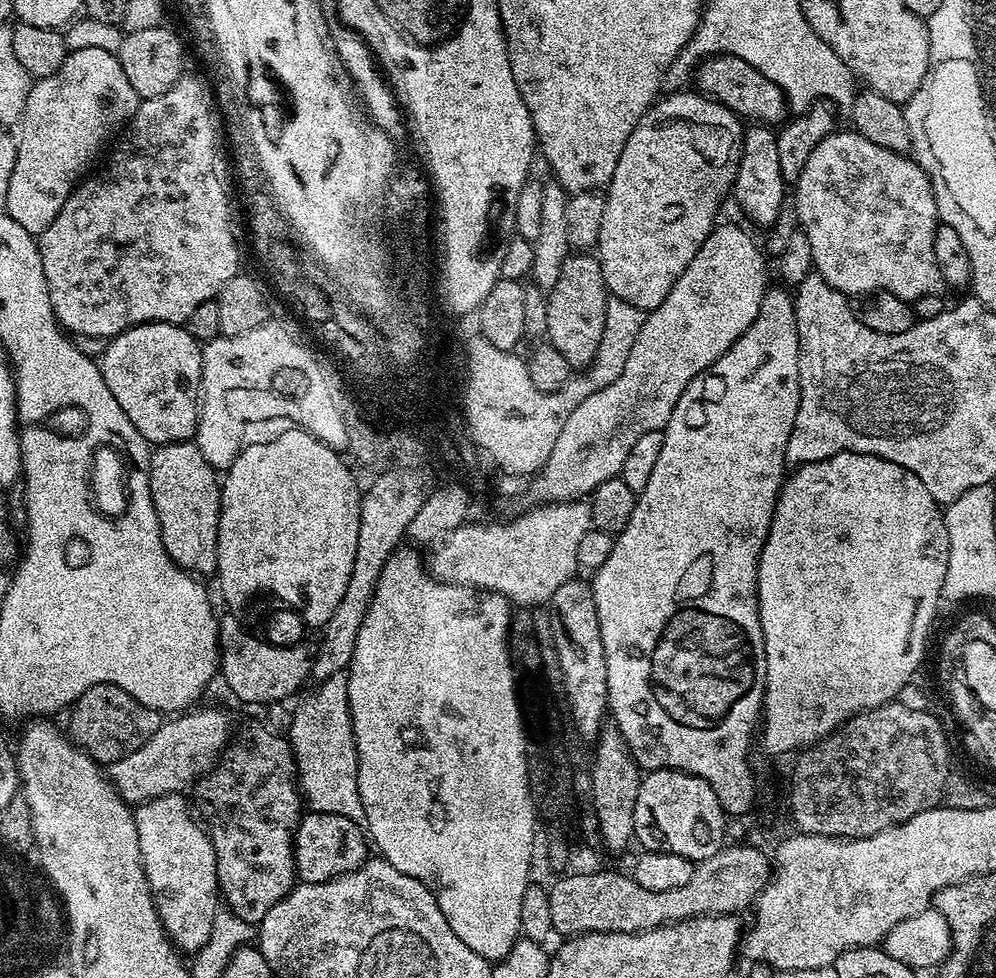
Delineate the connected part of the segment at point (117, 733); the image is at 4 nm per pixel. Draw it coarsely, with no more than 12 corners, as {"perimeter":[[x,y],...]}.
{"perimeter":[[113,684],[71,705],[72,743],[101,766],[134,754],[161,713]]}

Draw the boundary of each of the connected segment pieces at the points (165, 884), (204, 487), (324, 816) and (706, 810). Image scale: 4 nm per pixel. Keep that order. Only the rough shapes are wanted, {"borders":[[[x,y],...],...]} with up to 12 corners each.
{"borders":[[[183,795],[134,815],[164,933],[206,946],[218,910],[212,838]],[[195,443],[161,444],[148,477],[166,554],[211,577],[221,481]],[[342,814],[301,815],[296,878],[321,884],[364,865],[370,840]],[[649,771],[634,802],[644,852],[699,862],[726,843],[712,785]]]}

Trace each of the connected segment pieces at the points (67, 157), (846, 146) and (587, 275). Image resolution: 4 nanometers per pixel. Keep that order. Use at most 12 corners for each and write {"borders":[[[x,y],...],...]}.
{"borders":[[[69,51],[28,92],[2,202],[44,232],[140,95]],[[837,130],[794,191],[845,296],[945,291],[911,155]],[[569,254],[547,293],[547,343],[593,364],[610,293],[592,254]]]}

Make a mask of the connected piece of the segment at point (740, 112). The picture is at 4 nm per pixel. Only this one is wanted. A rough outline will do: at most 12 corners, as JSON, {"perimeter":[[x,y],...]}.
{"perimeter":[[737,56],[701,60],[694,84],[741,118],[776,126],[783,90]]}

